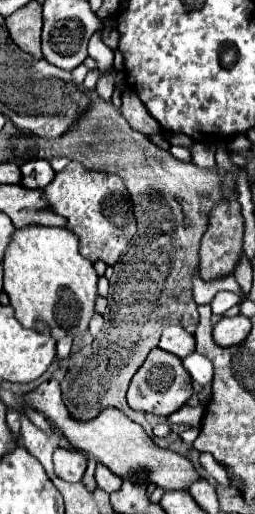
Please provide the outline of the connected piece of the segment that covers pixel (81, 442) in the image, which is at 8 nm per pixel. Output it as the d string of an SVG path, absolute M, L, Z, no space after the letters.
M55 379L45 381L37 389L25 393L21 397L21 401L23 401L23 405L43 413L49 419L49 423L55 425L75 449L81 449L83 453L91 455L93 459L97 459L99 463L109 467L115 475L125 475L125 473L135 471L135 469L147 469L149 471L149 483L157 483L159 487L169 489L169 491L171 489L187 489L199 477L187 457L183 457L171 449L157 447L147 433L143 431L141 425L129 421L123 415L123 411L119 411L115 407L103 409L95 419L89 419L89 421L71 419L71 415L67 415L67 407L63 407L61 387Z

